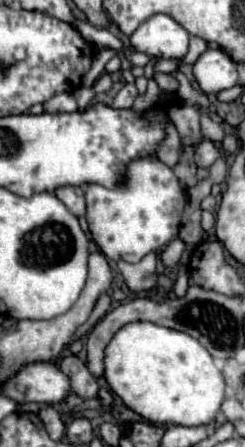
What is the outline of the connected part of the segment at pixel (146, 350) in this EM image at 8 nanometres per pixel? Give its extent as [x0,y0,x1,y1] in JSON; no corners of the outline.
[105,322,225,426]

